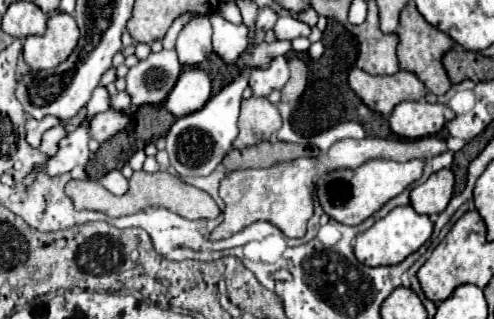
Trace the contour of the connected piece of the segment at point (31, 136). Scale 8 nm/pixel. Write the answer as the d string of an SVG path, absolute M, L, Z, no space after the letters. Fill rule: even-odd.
M46 116L46 118L42 118L42 120L28 118L28 120L26 120L26 142L28 142L30 146L38 148L42 134L44 134L48 128L56 126L56 124L64 124L64 122L62 122L62 120L56 120L54 116Z

